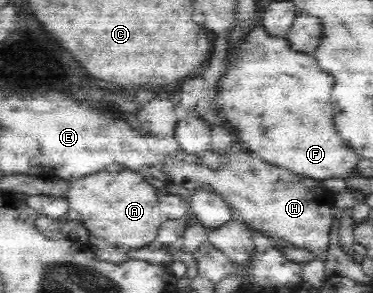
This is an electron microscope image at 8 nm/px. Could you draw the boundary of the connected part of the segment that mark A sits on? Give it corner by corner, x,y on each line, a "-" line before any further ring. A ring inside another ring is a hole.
117,164
66,183
65,191
71,215
85,223
89,235
128,250
155,241
162,224
161,195
144,174

